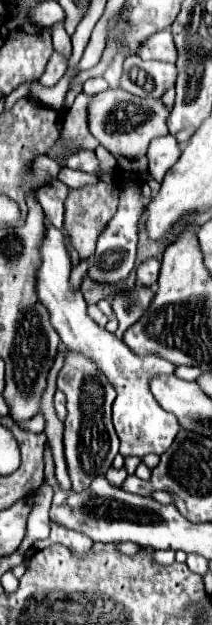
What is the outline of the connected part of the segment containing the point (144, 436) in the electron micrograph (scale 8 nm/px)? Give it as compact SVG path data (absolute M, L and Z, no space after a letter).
M45 219L45 235L39 245L39 255L41 255L41 265L37 267L35 273L35 289L41 305L45 305L51 315L51 323L55 331L63 339L65 347L91 357L117 391L117 397L113 401L113 425L121 441L119 453L123 457L129 455L145 457L147 453L155 453L155 455L165 453L179 431L179 421L177 417L173 417L171 413L159 407L159 403L150 392L149 379L157 373L171 375L175 371L175 365L157 355L137 357L121 339L101 329L87 315L87 303L83 299L83 293L77 287L73 287L69 281L71 257L65 245L65 235L59 229L55 229L49 219Z

